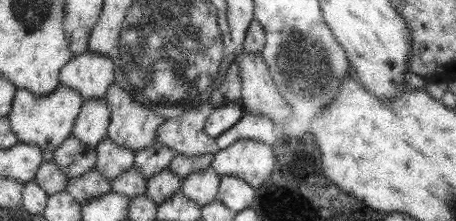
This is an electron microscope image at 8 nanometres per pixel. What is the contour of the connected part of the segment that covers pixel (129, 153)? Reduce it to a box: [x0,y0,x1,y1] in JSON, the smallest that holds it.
[95,138,135,181]

